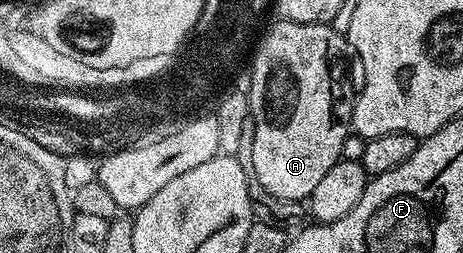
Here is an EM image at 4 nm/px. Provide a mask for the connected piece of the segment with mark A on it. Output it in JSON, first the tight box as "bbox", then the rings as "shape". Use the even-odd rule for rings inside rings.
{"bbox":[248,19,355,202],"shape":[[[275,19],[273,23],[274,25],[266,33],[264,31],[261,33],[260,39],[252,52],[254,69],[248,72],[250,119],[254,122],[254,137],[252,138],[255,145],[254,157],[252,157],[253,179],[258,180],[260,186],[264,186],[264,190],[268,190],[268,194],[272,194],[277,200],[306,202],[309,201],[312,190],[316,190],[317,184],[324,178],[324,174],[328,174],[328,170],[332,170],[332,166],[341,157],[344,138],[351,135],[350,119],[354,109],[355,93],[352,88],[350,92],[350,84],[346,81],[346,60],[342,57],[343,37],[330,24],[301,24],[300,22],[288,22],[279,19]]]}

